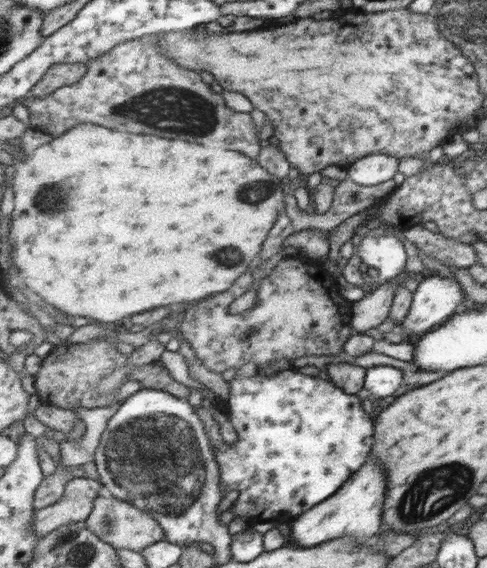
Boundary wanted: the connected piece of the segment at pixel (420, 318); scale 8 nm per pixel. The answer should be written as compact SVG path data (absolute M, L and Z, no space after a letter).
M426 273L413 291L409 315L400 323L401 335L421 335L447 320L465 298L461 286L447 278Z

